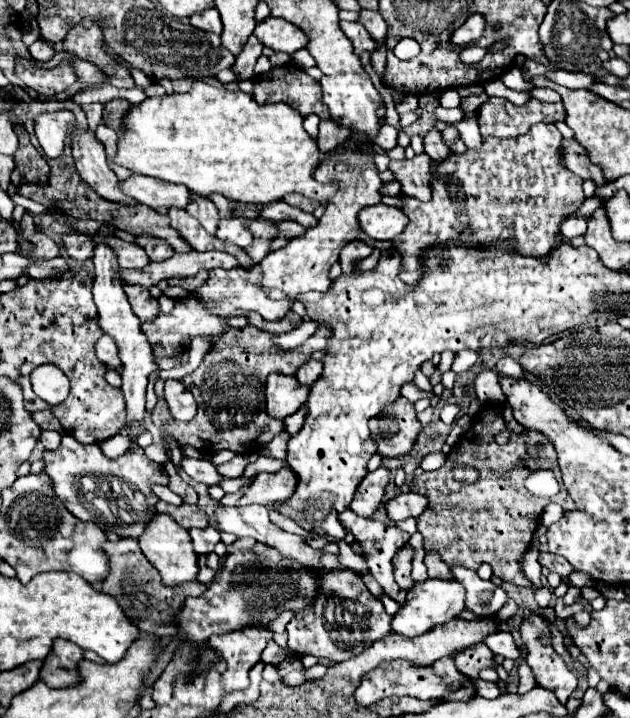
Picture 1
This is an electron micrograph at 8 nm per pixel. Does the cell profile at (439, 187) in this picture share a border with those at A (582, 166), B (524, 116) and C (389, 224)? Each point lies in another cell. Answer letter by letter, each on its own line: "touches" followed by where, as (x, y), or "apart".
A: touches (573, 173)
B: touches (520, 134)
C: touches (404, 226)

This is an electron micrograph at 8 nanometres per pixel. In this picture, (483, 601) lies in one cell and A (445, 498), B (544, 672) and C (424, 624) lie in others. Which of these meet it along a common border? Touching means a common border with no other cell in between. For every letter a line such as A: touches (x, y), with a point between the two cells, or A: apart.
A: touches (463, 566)
B: apart
C: touches (464, 591)

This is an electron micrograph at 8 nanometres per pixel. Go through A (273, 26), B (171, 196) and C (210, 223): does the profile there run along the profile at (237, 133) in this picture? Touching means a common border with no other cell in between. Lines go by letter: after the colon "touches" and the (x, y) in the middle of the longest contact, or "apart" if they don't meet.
A: apart
B: touches (165, 180)
C: touches (199, 197)

